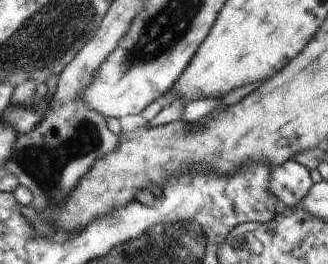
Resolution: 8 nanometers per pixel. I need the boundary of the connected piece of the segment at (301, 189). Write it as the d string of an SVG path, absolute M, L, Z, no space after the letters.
M292 159L270 169L269 193L272 193L277 201L282 201L285 207L300 204L312 185L308 169Z

